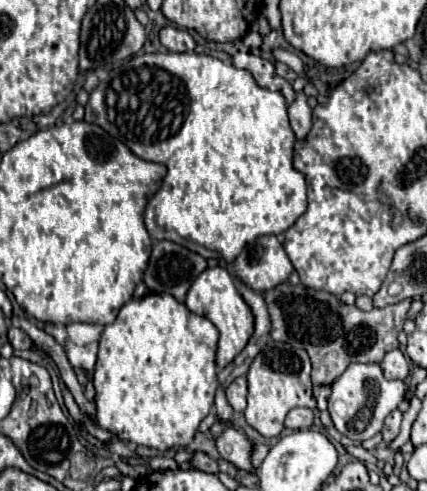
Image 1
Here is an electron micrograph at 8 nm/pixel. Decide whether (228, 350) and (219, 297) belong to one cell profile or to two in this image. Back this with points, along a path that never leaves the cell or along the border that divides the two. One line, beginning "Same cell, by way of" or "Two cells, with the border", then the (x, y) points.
Same cell, by way of (225, 335), (217, 320)

